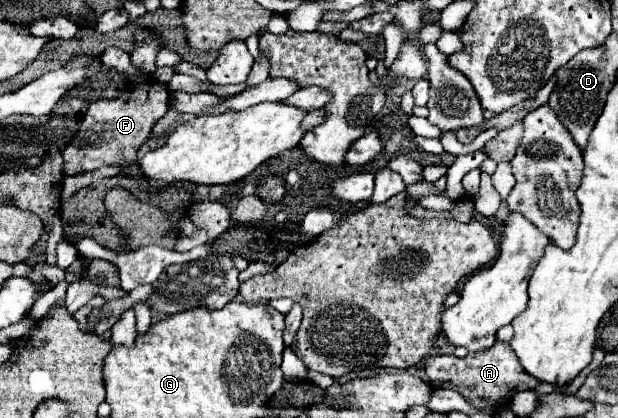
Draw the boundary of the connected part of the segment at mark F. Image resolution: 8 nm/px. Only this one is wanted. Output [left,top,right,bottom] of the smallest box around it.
[62,80,168,176]

